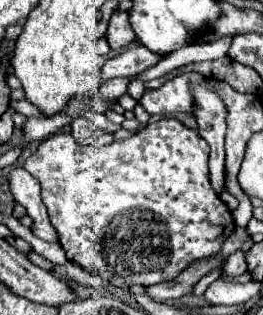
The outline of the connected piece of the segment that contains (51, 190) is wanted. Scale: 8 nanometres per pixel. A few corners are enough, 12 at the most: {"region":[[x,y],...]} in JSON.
{"region":[[175,117],[107,147],[47,137],[69,261],[173,281],[233,233],[209,145]]}

